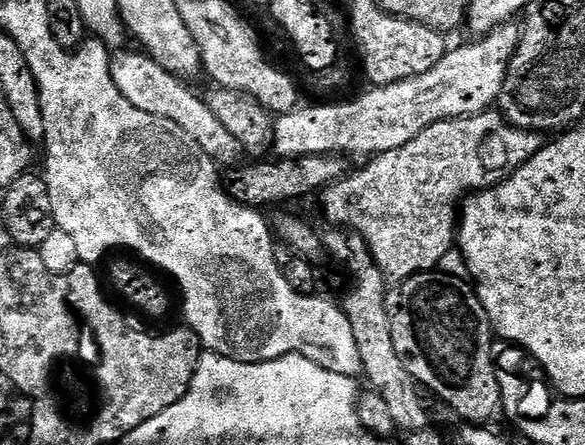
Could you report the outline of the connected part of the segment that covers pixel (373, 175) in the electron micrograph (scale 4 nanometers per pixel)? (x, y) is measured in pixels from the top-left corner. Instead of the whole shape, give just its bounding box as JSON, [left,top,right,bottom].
[320,111,543,283]

